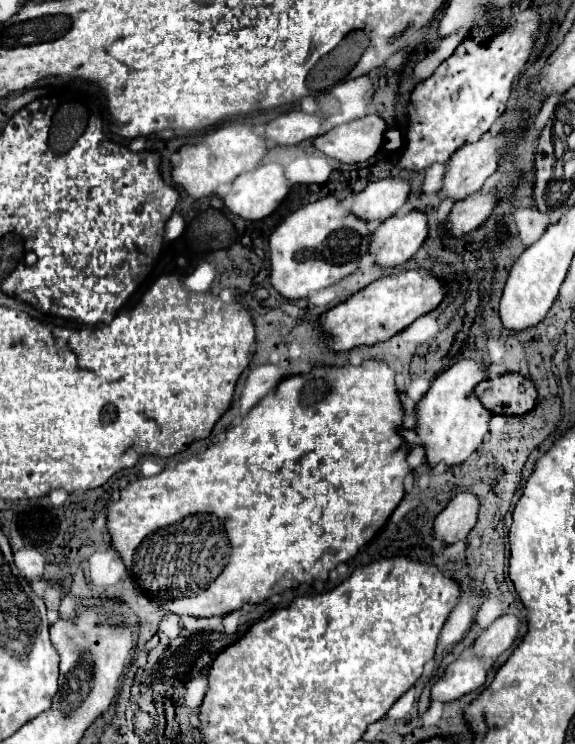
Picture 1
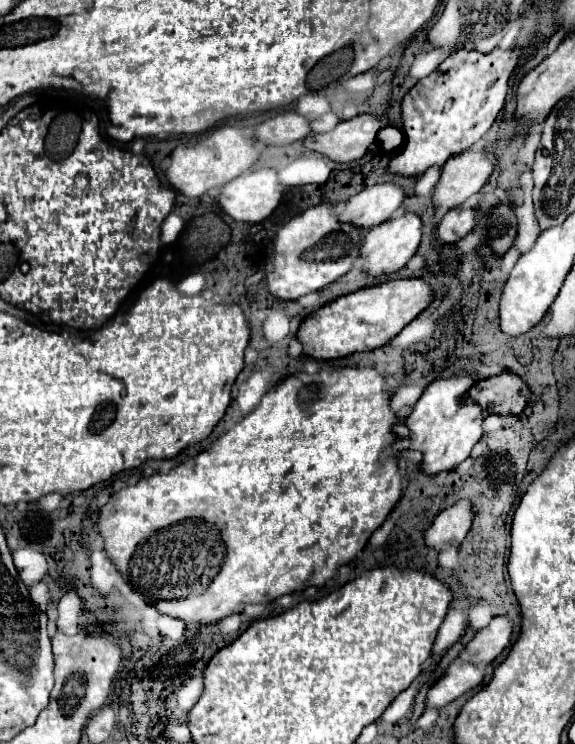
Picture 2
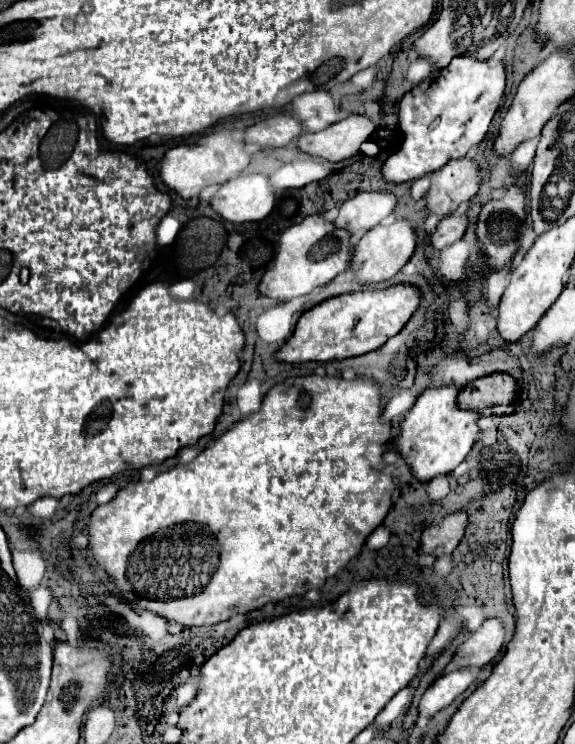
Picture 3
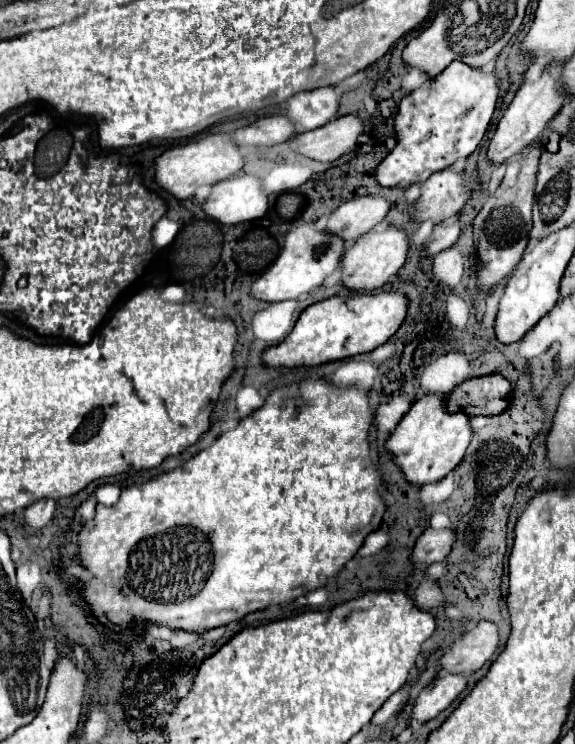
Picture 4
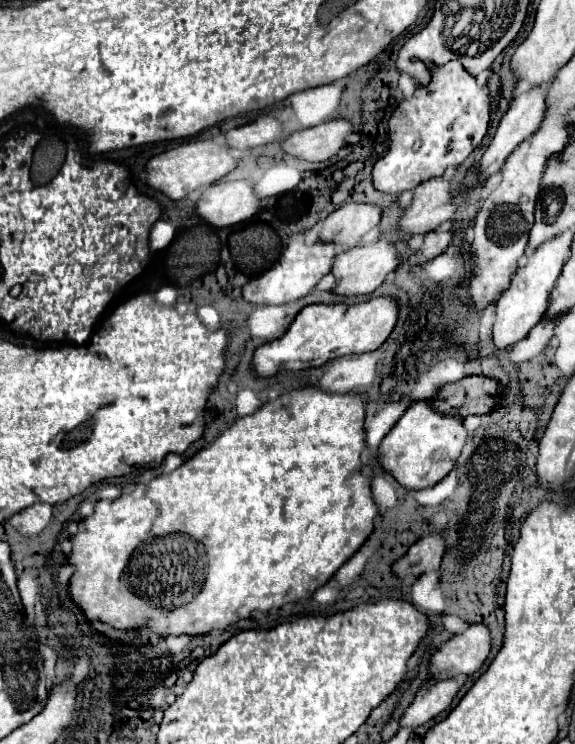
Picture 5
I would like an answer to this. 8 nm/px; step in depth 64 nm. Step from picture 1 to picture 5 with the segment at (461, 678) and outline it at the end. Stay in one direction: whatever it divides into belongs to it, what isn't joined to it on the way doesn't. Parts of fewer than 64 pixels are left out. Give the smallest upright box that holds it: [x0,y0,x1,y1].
[400,678,460,728]

